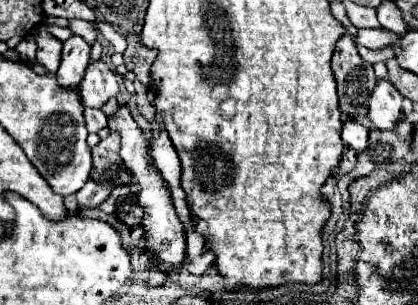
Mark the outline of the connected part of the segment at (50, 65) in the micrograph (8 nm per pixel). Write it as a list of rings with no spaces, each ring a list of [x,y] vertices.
[[[45,24],[37,26],[33,38],[37,40],[37,46],[39,46],[37,48],[37,62],[41,66],[45,66],[49,72],[55,72],[59,68],[59,46],[61,46],[61,42],[47,32]]]

